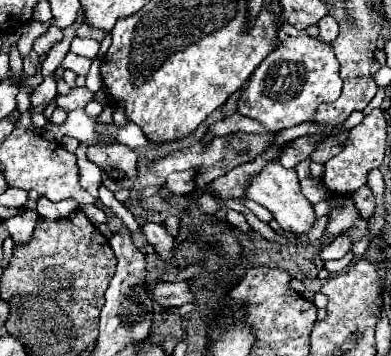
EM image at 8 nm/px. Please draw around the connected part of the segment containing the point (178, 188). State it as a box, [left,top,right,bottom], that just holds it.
[165,171,195,195]

